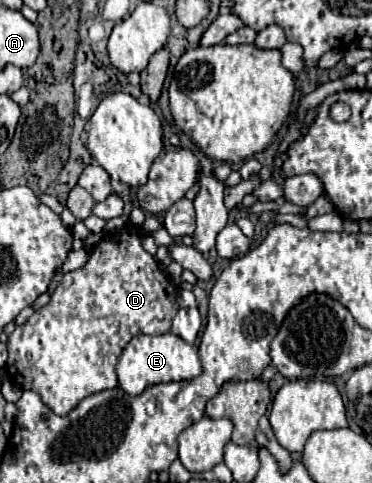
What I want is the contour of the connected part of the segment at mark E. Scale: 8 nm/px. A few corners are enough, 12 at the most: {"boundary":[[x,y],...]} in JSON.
{"boundary":[[166,332],[136,334],[118,358],[118,386],[200,376],[192,344]]}

